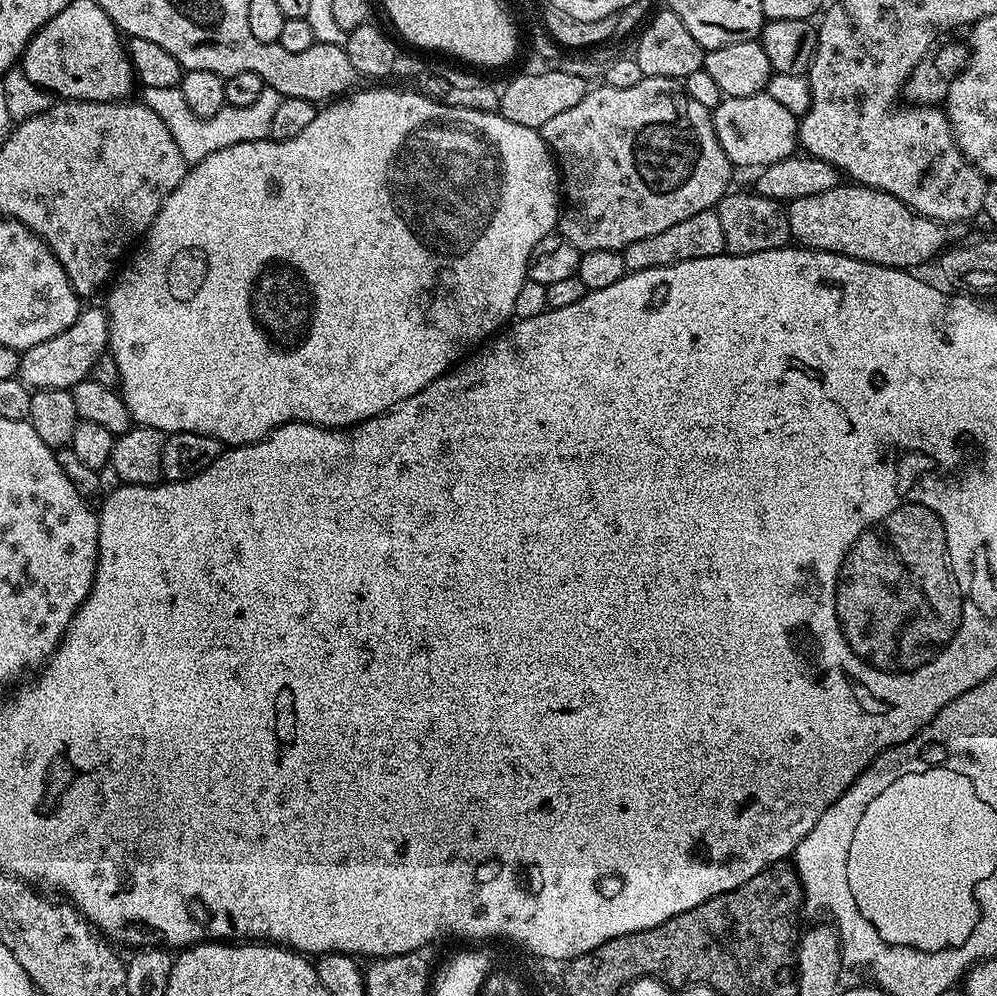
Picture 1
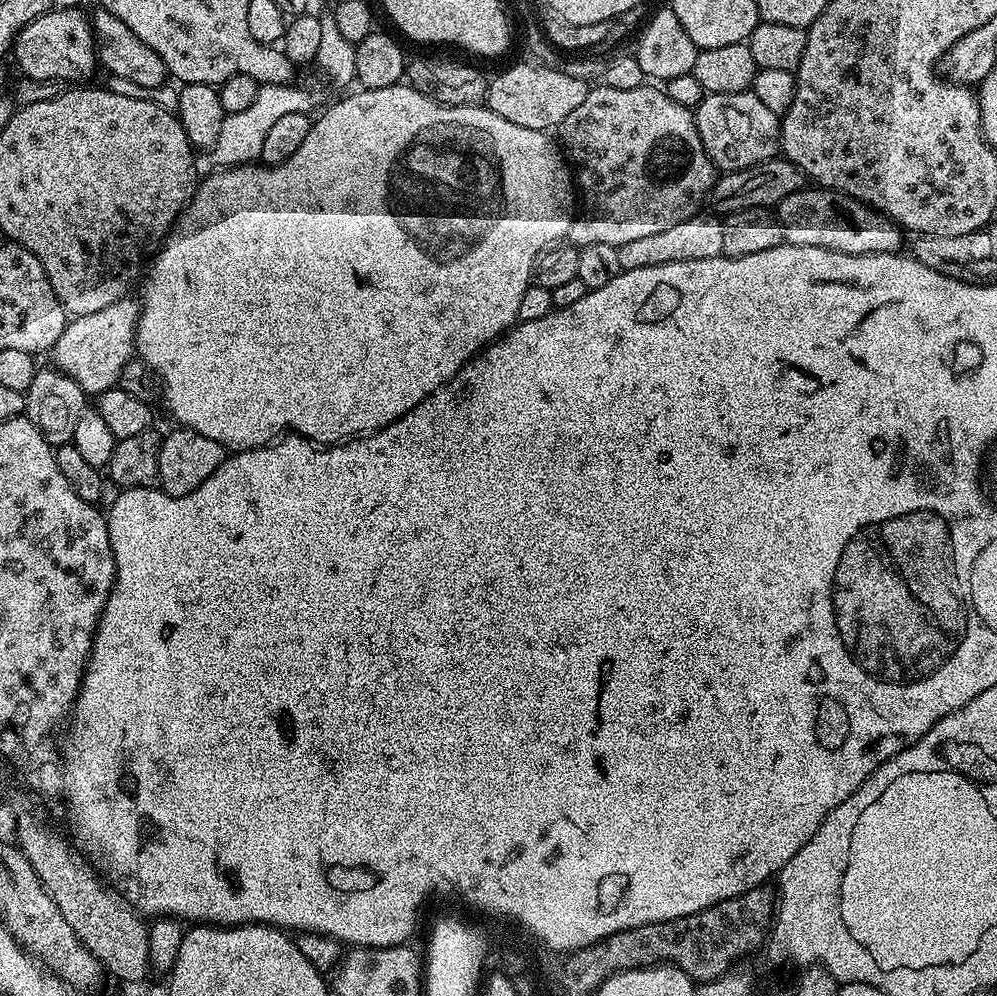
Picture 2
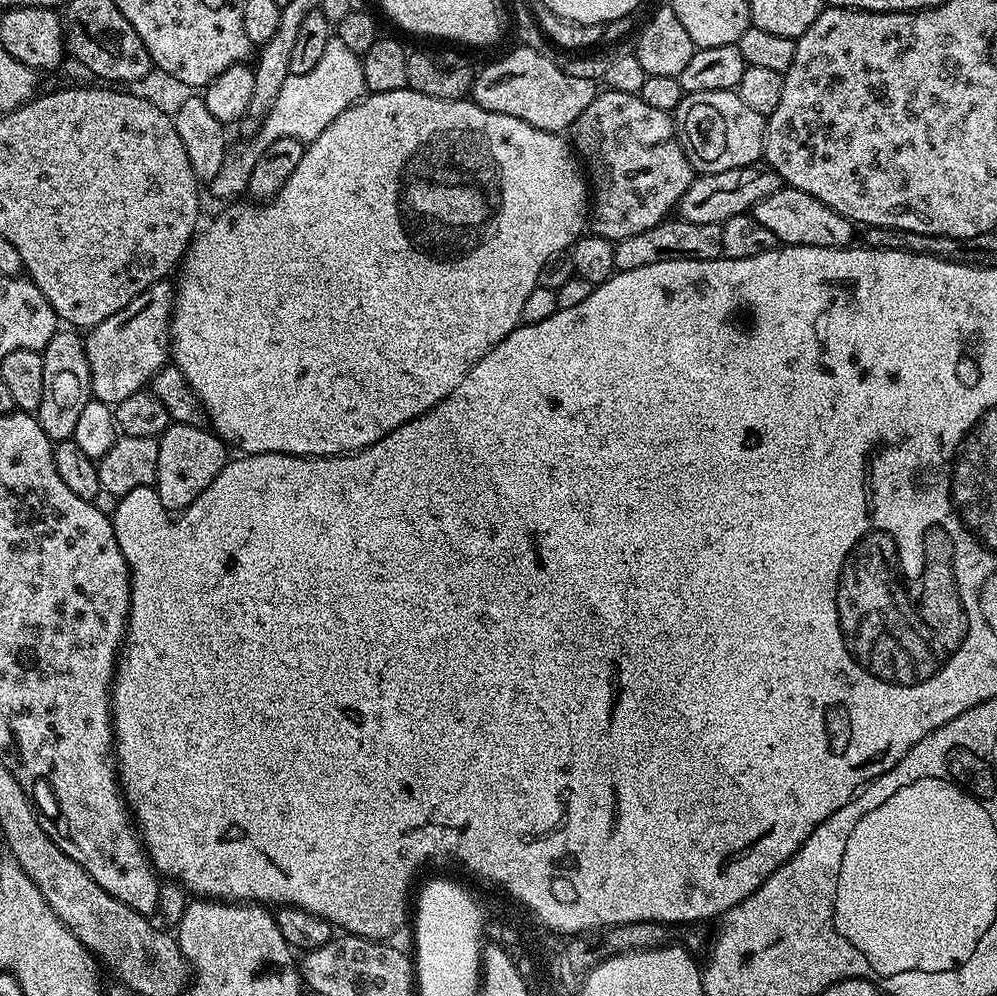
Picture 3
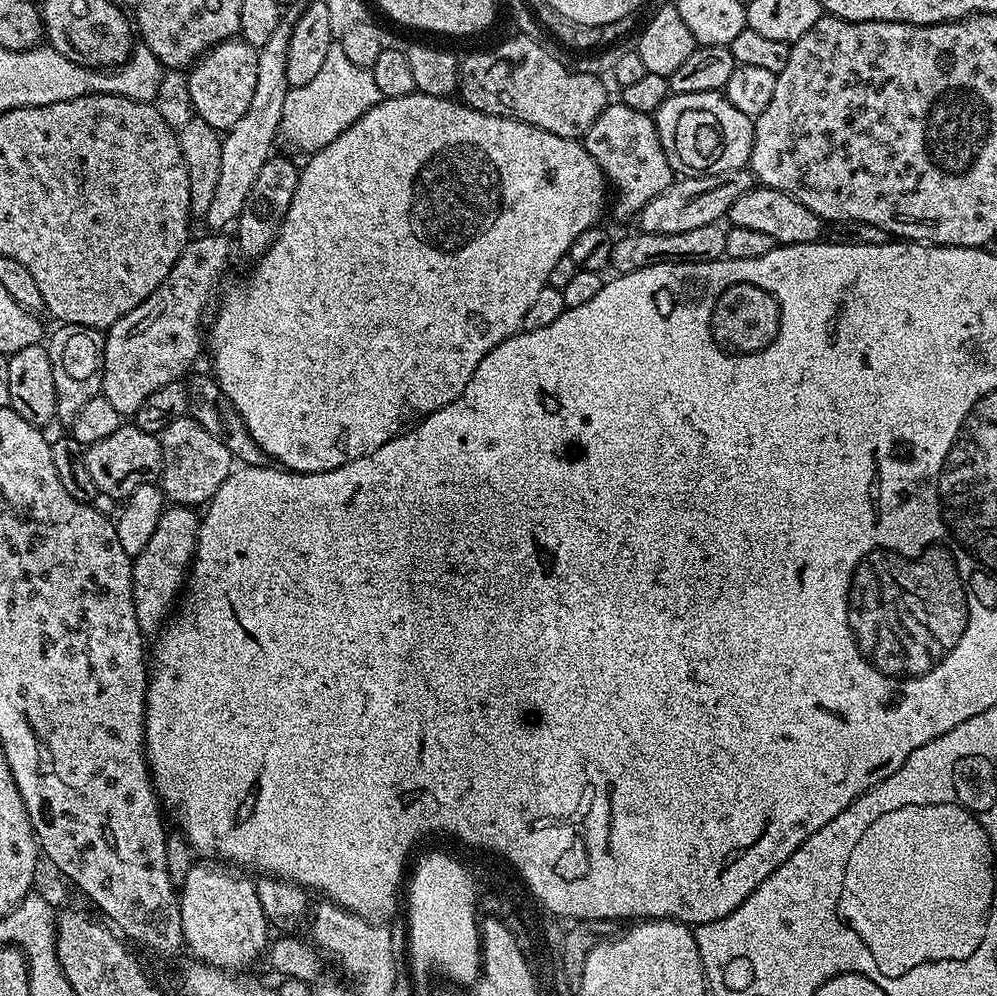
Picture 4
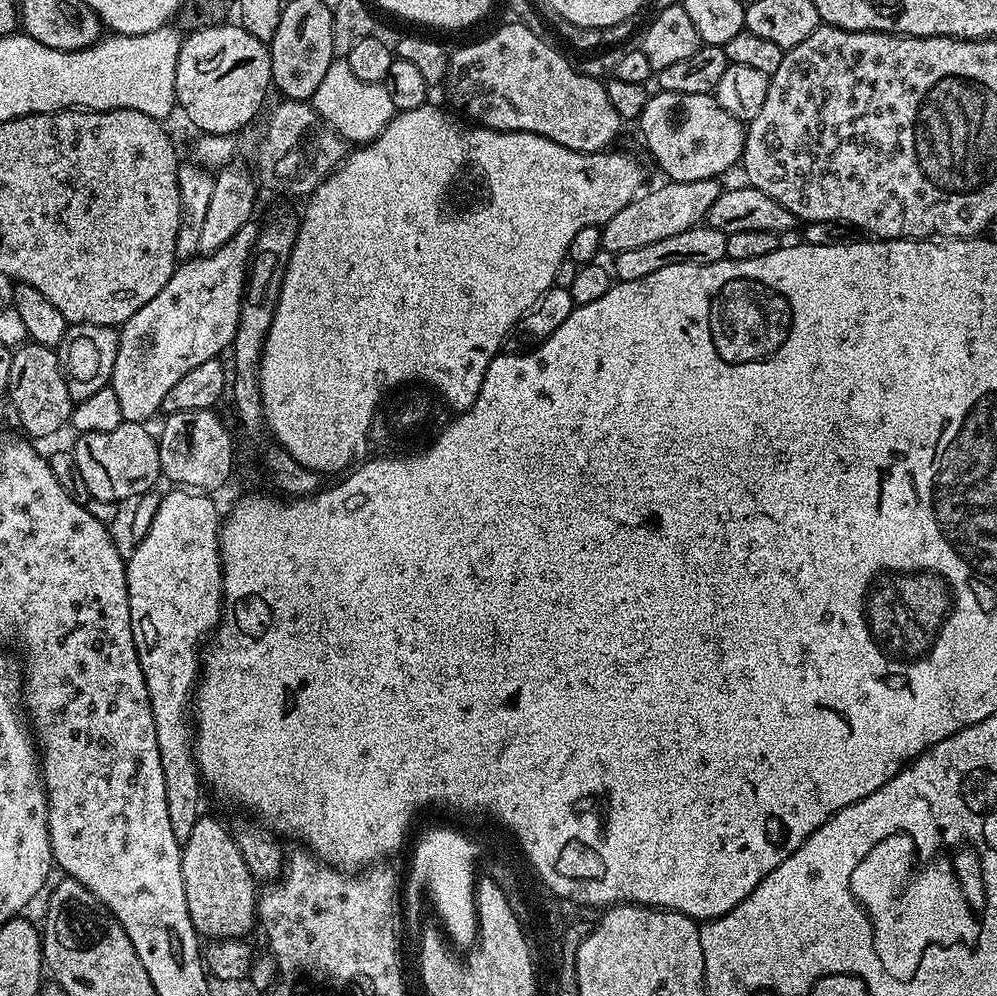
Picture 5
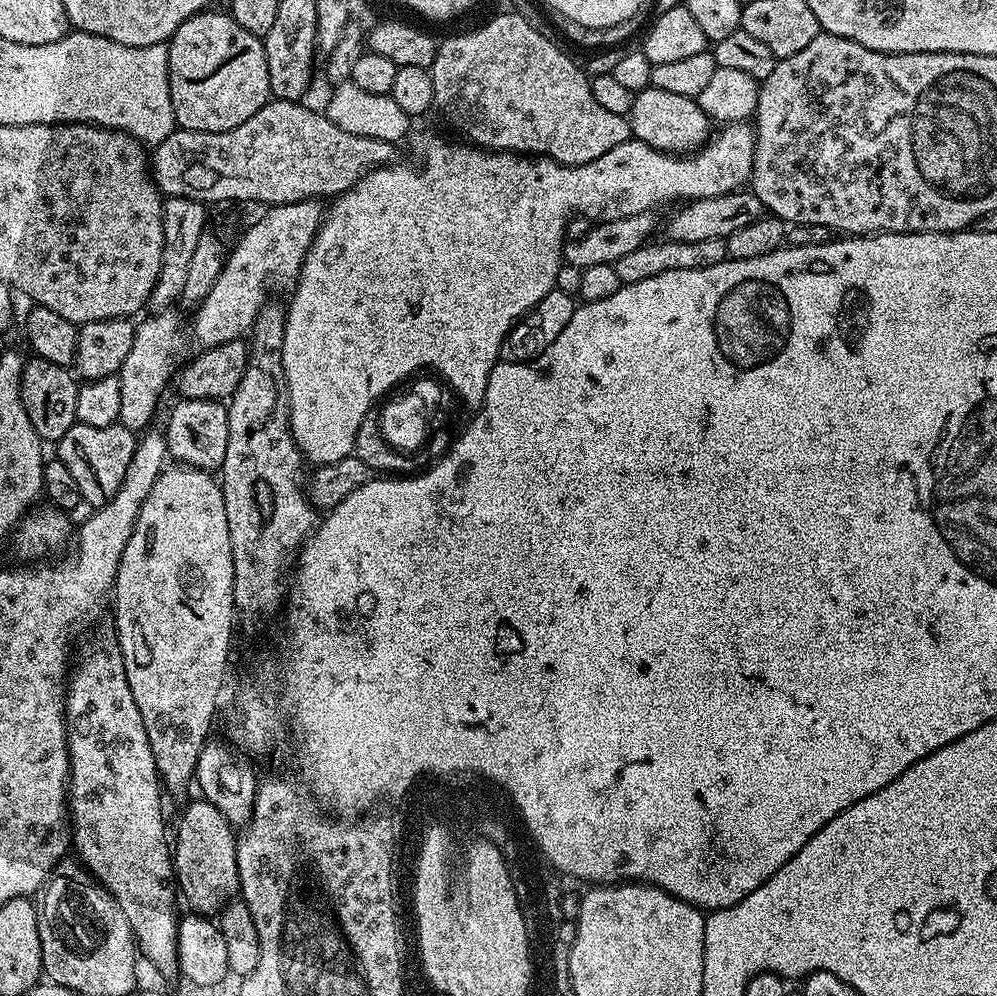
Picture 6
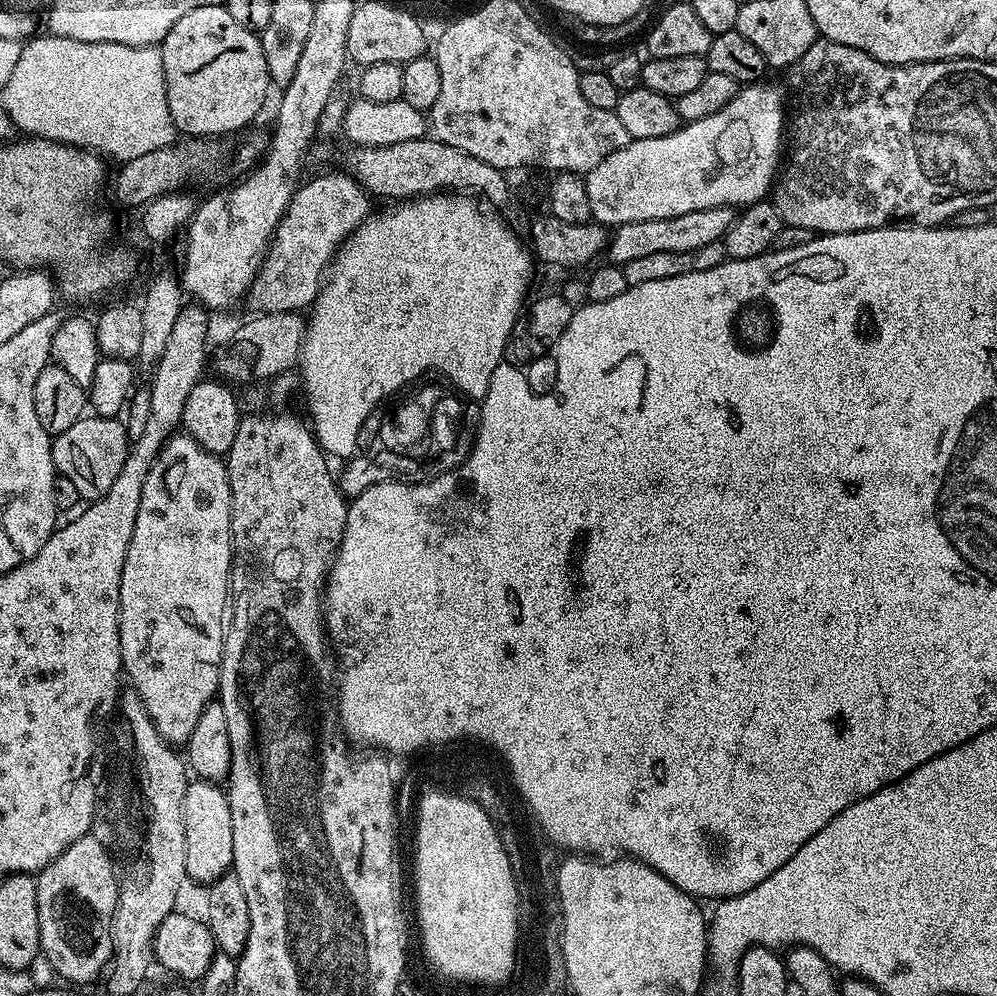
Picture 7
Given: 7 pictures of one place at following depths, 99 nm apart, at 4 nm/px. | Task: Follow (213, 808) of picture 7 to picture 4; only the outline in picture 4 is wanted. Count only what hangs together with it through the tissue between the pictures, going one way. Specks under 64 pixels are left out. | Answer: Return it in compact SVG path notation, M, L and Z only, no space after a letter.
M196 862L193 863L190 874L186 874L186 882L184 887L179 889L178 899L180 902L180 913L182 914L182 934L184 935L184 943L187 951L192 951L197 961L212 964L215 968L223 968L225 970L248 970L252 964L252 960L261 959L262 953L269 947L270 944L270 925L266 914L262 914L262 902L258 902L258 894L256 893L256 880L250 878L247 880L247 875L241 874L239 871L233 870L231 867L225 866L220 862Z

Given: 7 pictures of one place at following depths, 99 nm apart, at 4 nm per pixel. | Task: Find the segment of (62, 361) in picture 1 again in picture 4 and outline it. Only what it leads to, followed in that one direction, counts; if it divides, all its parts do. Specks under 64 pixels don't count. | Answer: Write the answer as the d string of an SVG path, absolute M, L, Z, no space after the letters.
M224 234L208 235L212 236L189 239L168 277L141 304L134 306L130 314L118 318L118 322L106 329L104 373L100 387L102 395L110 402L110 406L114 406L114 410L118 410L122 418L135 417L138 406L142 406L142 402L146 402L150 394L160 392L162 386L177 383L189 371L187 368L200 356L200 323L204 320L204 311L207 310L212 295L214 300L221 287L220 279L228 268L228 259L231 258L232 252L234 256L233 241L231 244Z

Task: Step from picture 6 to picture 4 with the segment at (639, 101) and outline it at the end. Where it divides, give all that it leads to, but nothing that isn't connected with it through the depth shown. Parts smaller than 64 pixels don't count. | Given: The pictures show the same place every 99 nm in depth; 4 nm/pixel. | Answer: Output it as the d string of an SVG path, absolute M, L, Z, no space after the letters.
M677 92L670 94L654 114L662 150L673 170L680 164L688 174L705 176L738 170L752 159L753 117L730 106L720 92Z

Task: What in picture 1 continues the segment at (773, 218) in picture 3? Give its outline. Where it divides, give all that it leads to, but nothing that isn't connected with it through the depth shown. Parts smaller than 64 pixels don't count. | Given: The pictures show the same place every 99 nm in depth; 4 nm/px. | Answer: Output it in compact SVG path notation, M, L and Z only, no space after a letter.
M841 182L834 190L822 190L822 194L810 194L810 198L798 198L787 205L791 239L797 245L814 248L817 252L836 252L868 264L881 264L887 268L916 270L923 260L935 261L949 247L949 225L931 220L906 206L898 198L877 188L865 188L855 182Z

